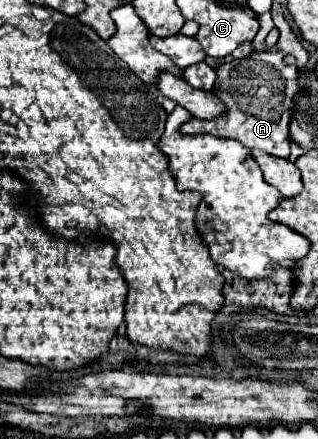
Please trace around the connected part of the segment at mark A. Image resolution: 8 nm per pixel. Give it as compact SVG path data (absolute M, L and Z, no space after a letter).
M261 52L241 60L225 62L217 68L213 92L227 104L227 114L215 120L191 118L183 124L185 134L211 134L241 142L249 150L261 150L277 158L289 158L291 140L287 136L287 120L291 120L291 104L299 94L297 66L285 62L285 52Z

